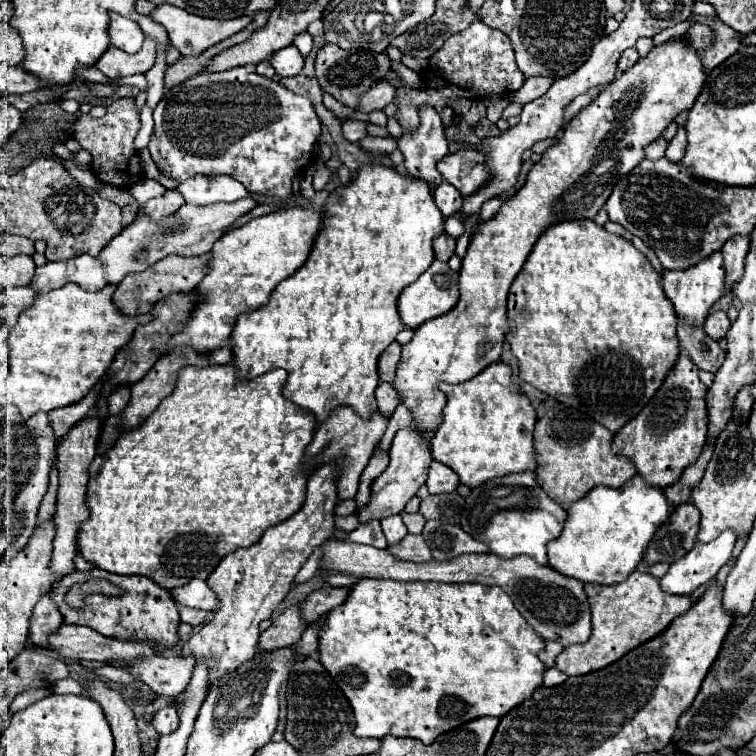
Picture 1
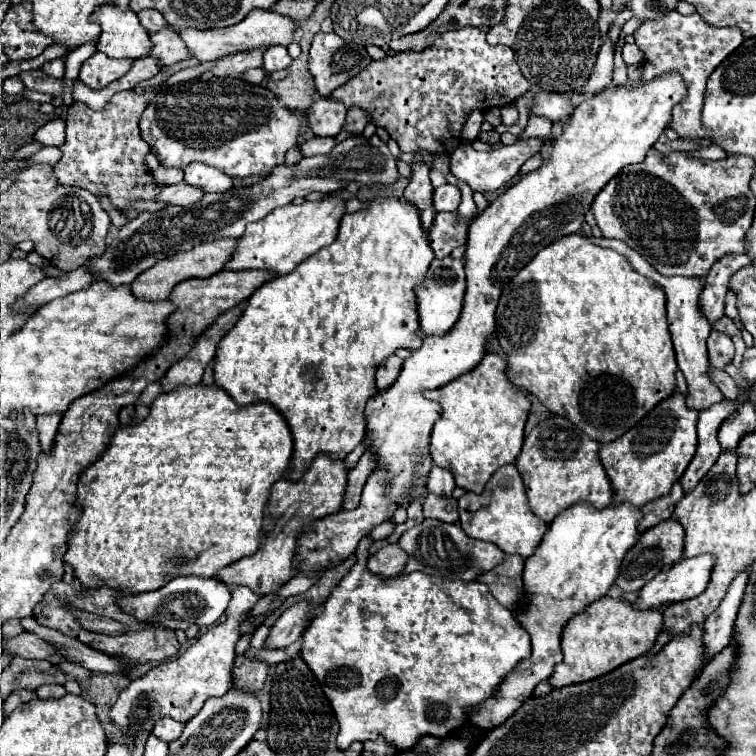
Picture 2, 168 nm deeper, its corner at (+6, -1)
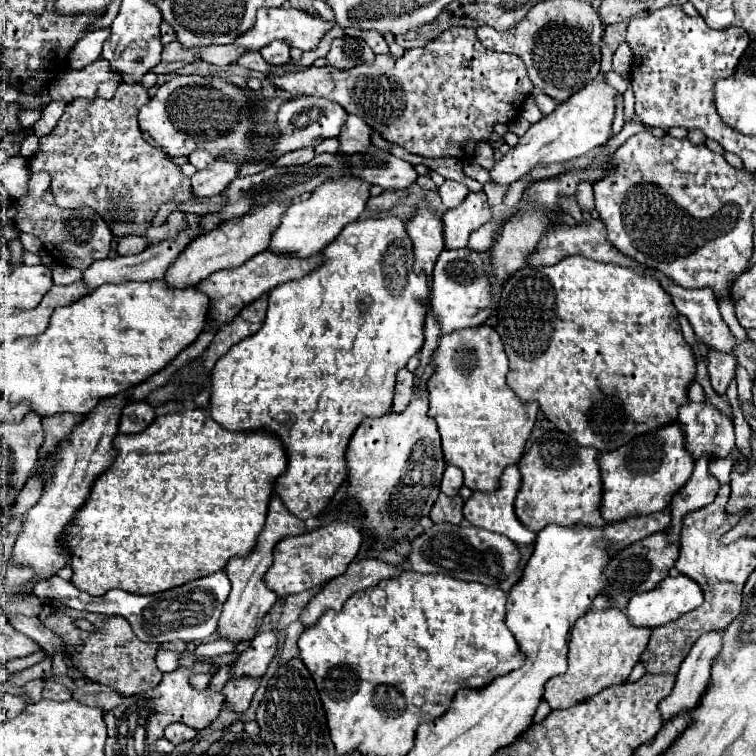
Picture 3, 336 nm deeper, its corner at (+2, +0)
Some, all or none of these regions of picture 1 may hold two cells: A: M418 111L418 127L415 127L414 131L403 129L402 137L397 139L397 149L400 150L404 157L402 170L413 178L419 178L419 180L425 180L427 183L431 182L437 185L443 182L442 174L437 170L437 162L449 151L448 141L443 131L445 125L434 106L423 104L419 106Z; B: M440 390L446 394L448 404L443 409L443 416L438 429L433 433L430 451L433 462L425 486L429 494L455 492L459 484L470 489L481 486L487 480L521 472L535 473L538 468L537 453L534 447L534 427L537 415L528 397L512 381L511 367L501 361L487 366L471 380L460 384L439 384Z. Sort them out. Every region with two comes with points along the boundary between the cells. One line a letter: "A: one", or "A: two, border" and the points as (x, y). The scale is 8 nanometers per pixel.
A: one
B: two, border (433, 461), (440, 461), (447, 465), (458, 476), (458, 480), (461, 483)

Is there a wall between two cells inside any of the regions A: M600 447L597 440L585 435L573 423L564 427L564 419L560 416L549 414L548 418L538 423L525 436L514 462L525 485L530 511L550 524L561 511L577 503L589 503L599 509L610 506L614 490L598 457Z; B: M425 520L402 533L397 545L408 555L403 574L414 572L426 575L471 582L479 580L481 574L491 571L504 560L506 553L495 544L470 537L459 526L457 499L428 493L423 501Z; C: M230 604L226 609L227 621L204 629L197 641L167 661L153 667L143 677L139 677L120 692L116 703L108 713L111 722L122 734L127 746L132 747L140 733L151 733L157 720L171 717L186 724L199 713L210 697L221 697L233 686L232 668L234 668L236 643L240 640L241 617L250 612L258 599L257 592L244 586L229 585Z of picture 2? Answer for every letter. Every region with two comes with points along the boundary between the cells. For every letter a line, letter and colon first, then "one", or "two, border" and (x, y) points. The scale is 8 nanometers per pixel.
A: one
B: two, border (425, 519), (437, 518), (443, 522), (458, 524)
C: one

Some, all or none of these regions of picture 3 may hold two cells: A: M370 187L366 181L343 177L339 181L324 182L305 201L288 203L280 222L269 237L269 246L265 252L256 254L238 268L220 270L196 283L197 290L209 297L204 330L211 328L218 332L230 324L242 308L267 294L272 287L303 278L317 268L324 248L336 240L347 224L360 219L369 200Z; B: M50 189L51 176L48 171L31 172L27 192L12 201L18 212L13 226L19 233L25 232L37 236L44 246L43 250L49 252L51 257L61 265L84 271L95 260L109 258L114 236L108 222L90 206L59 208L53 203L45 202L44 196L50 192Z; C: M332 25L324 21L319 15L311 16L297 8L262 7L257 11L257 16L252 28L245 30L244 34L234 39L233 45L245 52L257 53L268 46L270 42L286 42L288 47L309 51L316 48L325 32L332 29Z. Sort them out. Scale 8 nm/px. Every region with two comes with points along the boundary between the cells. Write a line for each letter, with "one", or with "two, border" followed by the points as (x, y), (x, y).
A: two, border (266, 249), (279, 255), (302, 258), (320, 253)
B: one
C: one

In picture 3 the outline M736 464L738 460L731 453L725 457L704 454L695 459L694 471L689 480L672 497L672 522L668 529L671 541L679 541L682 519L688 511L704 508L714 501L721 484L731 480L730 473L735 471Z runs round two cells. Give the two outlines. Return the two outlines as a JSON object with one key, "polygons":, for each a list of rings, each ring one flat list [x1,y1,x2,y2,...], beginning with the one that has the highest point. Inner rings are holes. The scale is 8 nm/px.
{"polygons":[[[729,453,725,457,709,457,709,470,715,475,719,484,729,483,730,473,735,471,734,467,738,464,736,456]],[[704,454,695,459,694,471,689,480,672,497,672,522,668,529,671,541,679,541,684,515,712,503,720,486,709,470,709,455]]]}

